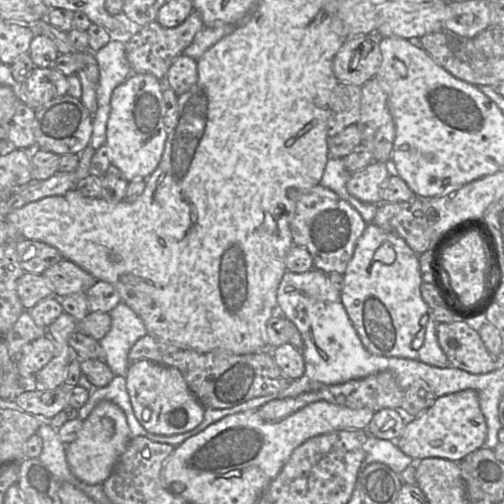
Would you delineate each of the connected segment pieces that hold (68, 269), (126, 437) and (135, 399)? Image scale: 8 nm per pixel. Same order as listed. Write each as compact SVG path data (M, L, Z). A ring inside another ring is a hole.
M62 259L49 267L42 275L50 283L54 296L58 298L86 292L96 281L99 281L76 263L67 259Z
M109 400L99 402L84 421L77 439L67 445L67 462L71 472L87 484L102 484L112 474L132 438L124 411Z
M148 359L131 362L126 375L126 385L136 418L151 433L185 433L199 426L204 419L205 406L176 367L161 365Z

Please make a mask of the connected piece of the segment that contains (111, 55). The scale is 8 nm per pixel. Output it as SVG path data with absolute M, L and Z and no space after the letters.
M111 39L108 44L94 52L98 69L97 111L93 115L93 132L90 146L98 150L106 144L107 123L111 111L113 90L132 74L127 60L125 42Z

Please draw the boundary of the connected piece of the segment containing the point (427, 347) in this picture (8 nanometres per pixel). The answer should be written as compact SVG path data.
M368 223L356 242L344 273L341 300L363 346L372 354L417 360L439 367L450 367L436 333L433 310L421 295L419 255L395 233Z

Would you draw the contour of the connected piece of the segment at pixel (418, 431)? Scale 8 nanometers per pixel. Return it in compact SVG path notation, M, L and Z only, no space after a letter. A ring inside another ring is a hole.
M475 390L437 397L432 406L416 417L406 419L401 436L395 441L398 448L415 461L425 458L443 458L459 463L484 447L487 424Z

